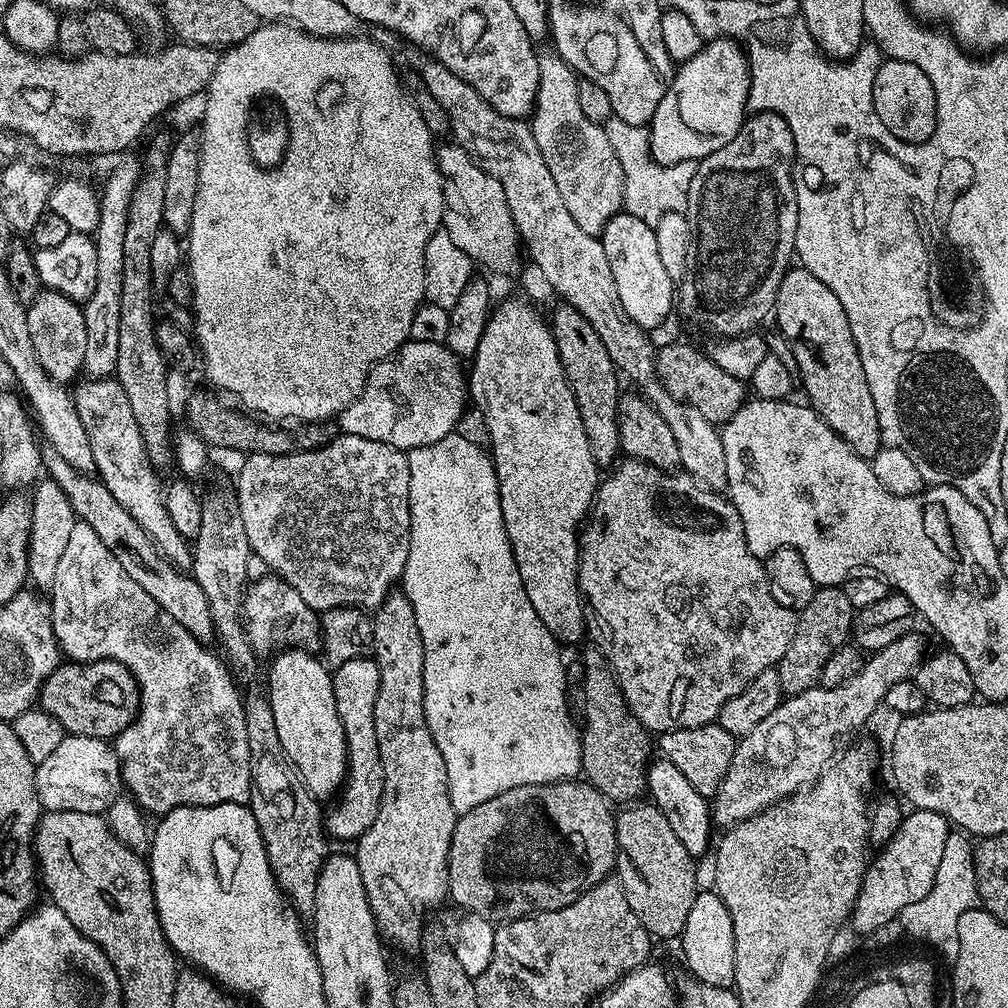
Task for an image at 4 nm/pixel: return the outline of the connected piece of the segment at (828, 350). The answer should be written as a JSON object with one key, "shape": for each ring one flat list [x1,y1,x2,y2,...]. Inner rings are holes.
{"shape":[[792,266,778,286,775,316,775,327,790,342,799,383,800,380,804,383,804,392,808,395,807,403,854,454,871,461,882,447,878,410,874,410,866,370,862,370,862,358,858,358,858,346,854,334,850,334,850,318,846,318,842,302,838,302,834,290,822,286,814,274]]}

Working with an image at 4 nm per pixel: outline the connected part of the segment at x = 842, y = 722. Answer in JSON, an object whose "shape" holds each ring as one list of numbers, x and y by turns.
{"shape":[[916,630,905,633,894,642,890,642,884,649,873,651,865,659,863,666,854,674,854,678,848,678,842,682,842,686,833,688,815,687,806,690,797,696,781,699,774,714,762,718,754,730,750,730,744,736,739,737,734,750,734,758,730,758,730,770,722,778,720,788,710,804,710,820,713,825,721,824,721,829,727,830,734,824,741,824,743,820,749,820,751,816,757,816,764,808,784,800,813,784,825,768,832,763,841,747,840,739,847,732,860,728,879,709,884,702,886,690,894,686,894,682,913,679,916,670,926,658,924,652,924,640]]}

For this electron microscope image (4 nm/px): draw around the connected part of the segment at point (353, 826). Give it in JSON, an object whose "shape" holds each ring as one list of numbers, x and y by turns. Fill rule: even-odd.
{"shape":[[363,656,350,662,342,662,342,666,332,672,332,685,338,718,342,718,346,734,348,774,342,785,342,795,335,801,336,808,330,809,329,812,327,809,326,832,333,841,356,842,362,834,366,834,366,830,370,830,370,826,374,826,374,818,378,818,384,793,382,758,378,754,378,734,374,731,374,704,378,702,380,689,375,659]]}

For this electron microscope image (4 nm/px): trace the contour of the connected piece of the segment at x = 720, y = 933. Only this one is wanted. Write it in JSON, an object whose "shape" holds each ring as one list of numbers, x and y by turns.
{"shape":[[697,891,694,906,686,917,686,926,678,937,684,960,693,977,699,983,732,988,736,983,734,974,734,922,730,922,730,912,715,891]]}

